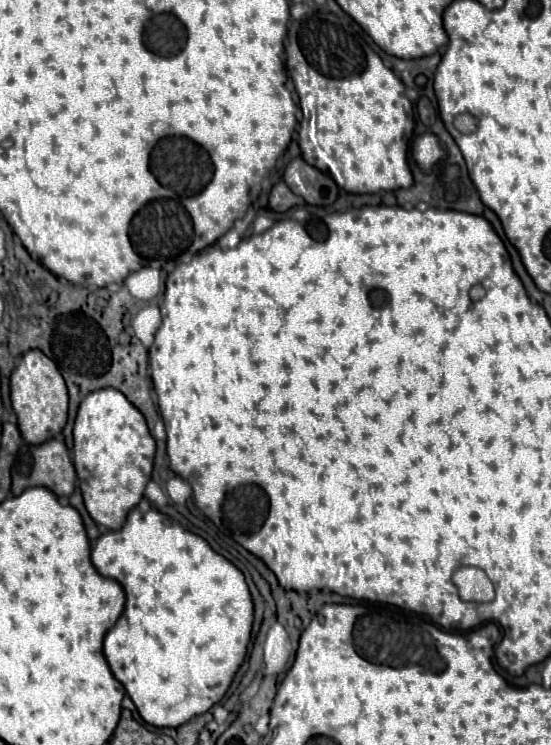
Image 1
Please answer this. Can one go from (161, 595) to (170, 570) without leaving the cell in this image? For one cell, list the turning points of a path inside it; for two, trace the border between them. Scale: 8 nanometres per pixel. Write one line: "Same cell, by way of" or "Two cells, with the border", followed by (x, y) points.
Same cell, by way of (176, 590)

